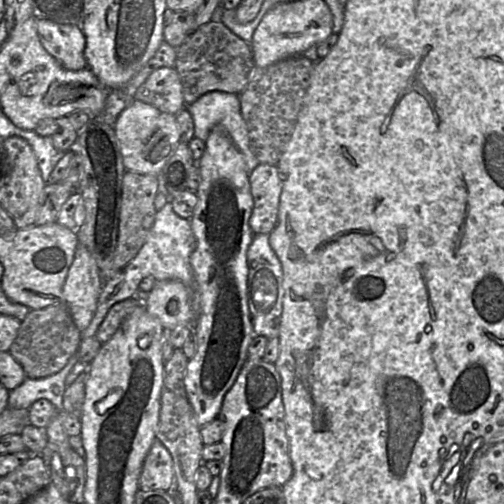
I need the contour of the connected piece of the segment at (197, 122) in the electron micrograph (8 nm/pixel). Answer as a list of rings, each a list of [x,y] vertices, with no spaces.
[[[211,91],[185,106],[194,123],[194,137],[205,142],[214,127],[222,127],[246,163],[248,177],[259,164],[249,147],[249,136],[237,94]]]

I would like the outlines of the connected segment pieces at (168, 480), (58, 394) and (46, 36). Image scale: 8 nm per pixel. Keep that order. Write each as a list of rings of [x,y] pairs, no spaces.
[[[157,439],[144,460],[138,486],[142,491],[175,491],[172,457]]]
[[[78,351],[58,373],[39,379],[26,378],[21,385],[9,392],[8,407],[29,410],[37,400],[46,399],[59,412],[64,411],[63,397],[66,390],[65,379],[77,362]]]
[[[36,19],[36,26],[42,46],[64,69],[80,71],[87,68],[84,56],[86,38],[80,25],[58,24],[50,20]]]

